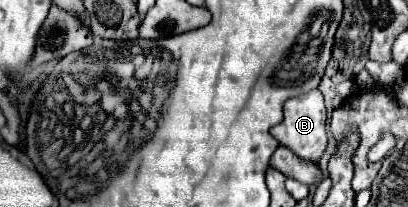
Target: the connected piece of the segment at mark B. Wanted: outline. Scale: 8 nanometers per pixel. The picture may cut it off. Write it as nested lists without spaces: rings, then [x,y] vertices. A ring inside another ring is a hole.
[[[310,90],[306,94],[294,96],[290,100],[284,102],[284,120],[280,124],[276,124],[274,128],[270,128],[272,136],[286,148],[290,148],[294,154],[298,154],[304,160],[312,160],[316,162],[322,152],[326,150],[328,144],[328,136],[326,136],[326,106],[322,92]]]

